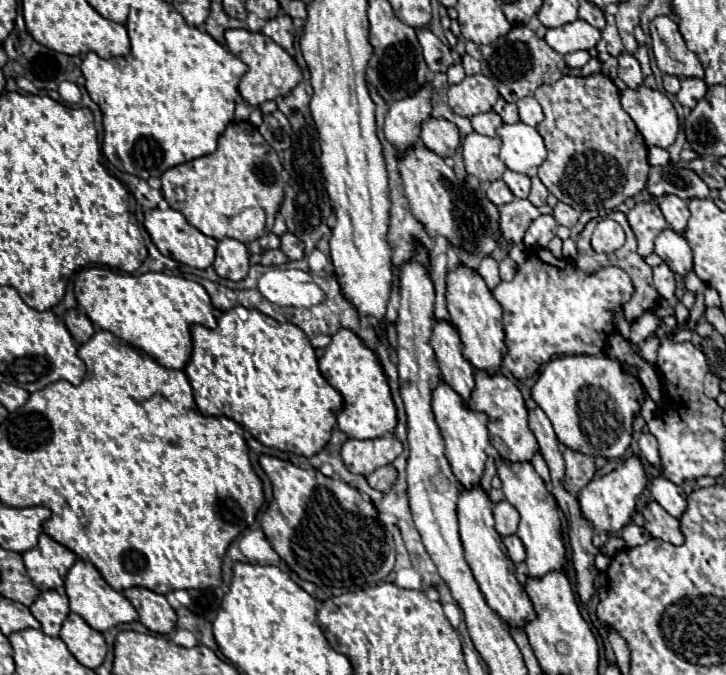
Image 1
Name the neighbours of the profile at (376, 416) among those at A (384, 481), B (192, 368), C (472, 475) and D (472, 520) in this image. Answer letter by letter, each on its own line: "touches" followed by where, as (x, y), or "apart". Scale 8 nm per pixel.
A: apart
B: touches (333, 388)
C: apart
D: apart

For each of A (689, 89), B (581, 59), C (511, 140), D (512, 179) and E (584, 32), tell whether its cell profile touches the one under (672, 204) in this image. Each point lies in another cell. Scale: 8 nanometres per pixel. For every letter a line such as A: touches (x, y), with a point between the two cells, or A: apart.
A: apart
B: apart
C: apart
D: apart
E: apart

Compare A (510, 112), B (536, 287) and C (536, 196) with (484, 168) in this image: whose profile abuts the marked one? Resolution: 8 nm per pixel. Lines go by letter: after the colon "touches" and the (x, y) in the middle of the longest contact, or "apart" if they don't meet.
A: apart
B: apart
C: apart

